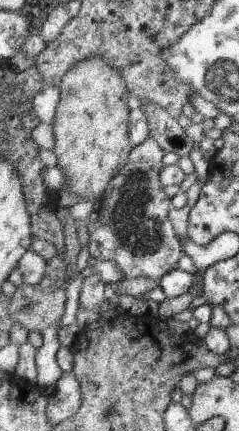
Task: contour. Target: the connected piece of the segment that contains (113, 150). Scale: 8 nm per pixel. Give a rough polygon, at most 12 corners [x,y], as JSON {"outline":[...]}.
{"outline":[[104,56],[61,83],[68,189],[100,200],[129,165],[129,83]]}

